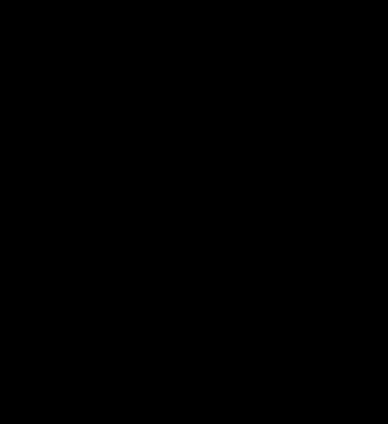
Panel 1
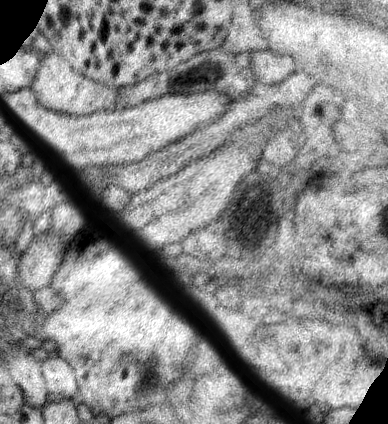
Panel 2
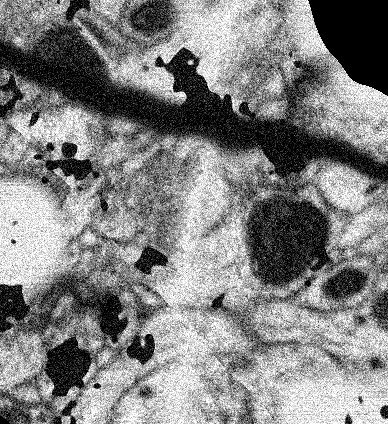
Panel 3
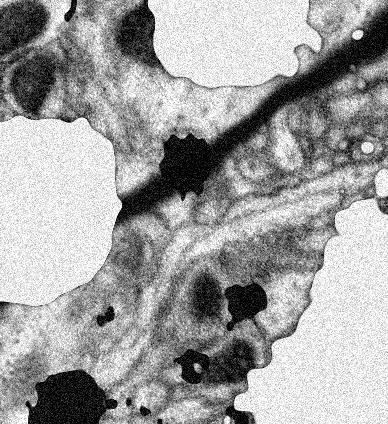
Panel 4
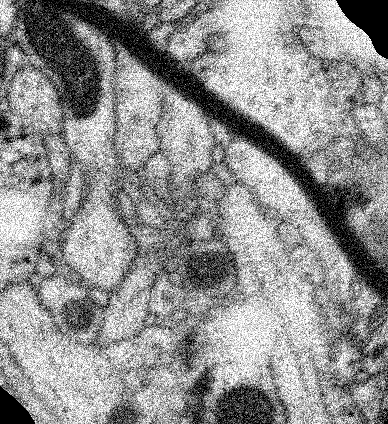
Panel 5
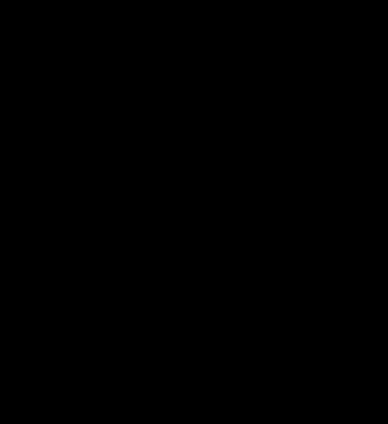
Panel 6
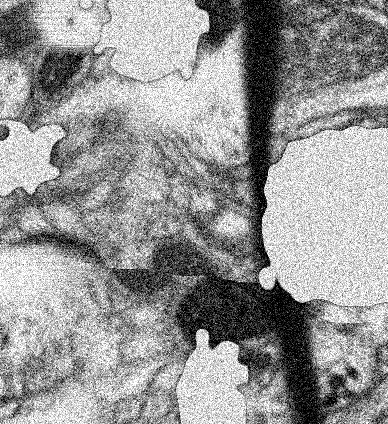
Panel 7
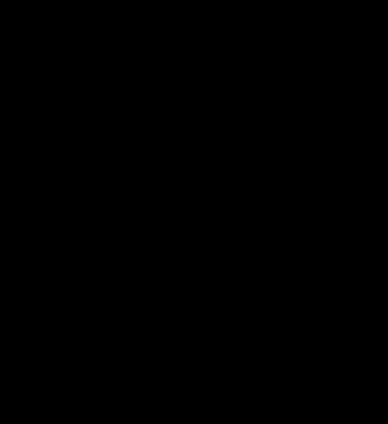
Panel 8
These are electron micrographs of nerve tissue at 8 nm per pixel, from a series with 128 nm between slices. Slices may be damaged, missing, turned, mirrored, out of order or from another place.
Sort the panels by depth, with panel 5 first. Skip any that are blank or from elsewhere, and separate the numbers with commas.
5, 2, 4, 7, 3

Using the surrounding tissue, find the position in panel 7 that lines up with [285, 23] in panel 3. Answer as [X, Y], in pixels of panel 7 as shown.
[6, 203]

